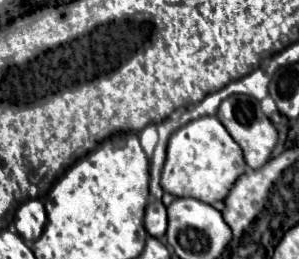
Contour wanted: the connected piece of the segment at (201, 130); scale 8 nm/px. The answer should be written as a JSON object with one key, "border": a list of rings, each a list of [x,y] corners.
{"border":[[[217,116],[197,118],[175,130],[169,138],[167,160],[161,174],[161,186],[173,196],[189,196],[207,204],[225,200],[235,180],[247,170],[241,146],[231,138]]]}

